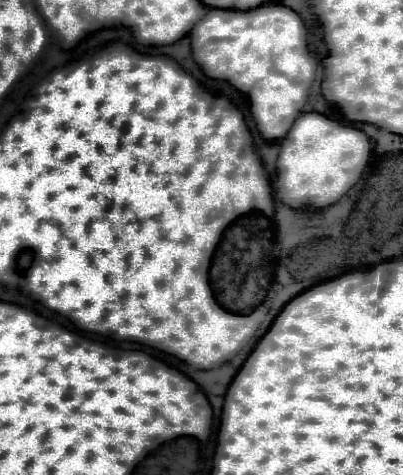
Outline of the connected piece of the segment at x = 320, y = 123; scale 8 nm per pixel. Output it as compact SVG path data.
M303 113L287 133L277 159L279 199L295 209L327 207L359 181L369 157L371 143L361 129L323 113Z

